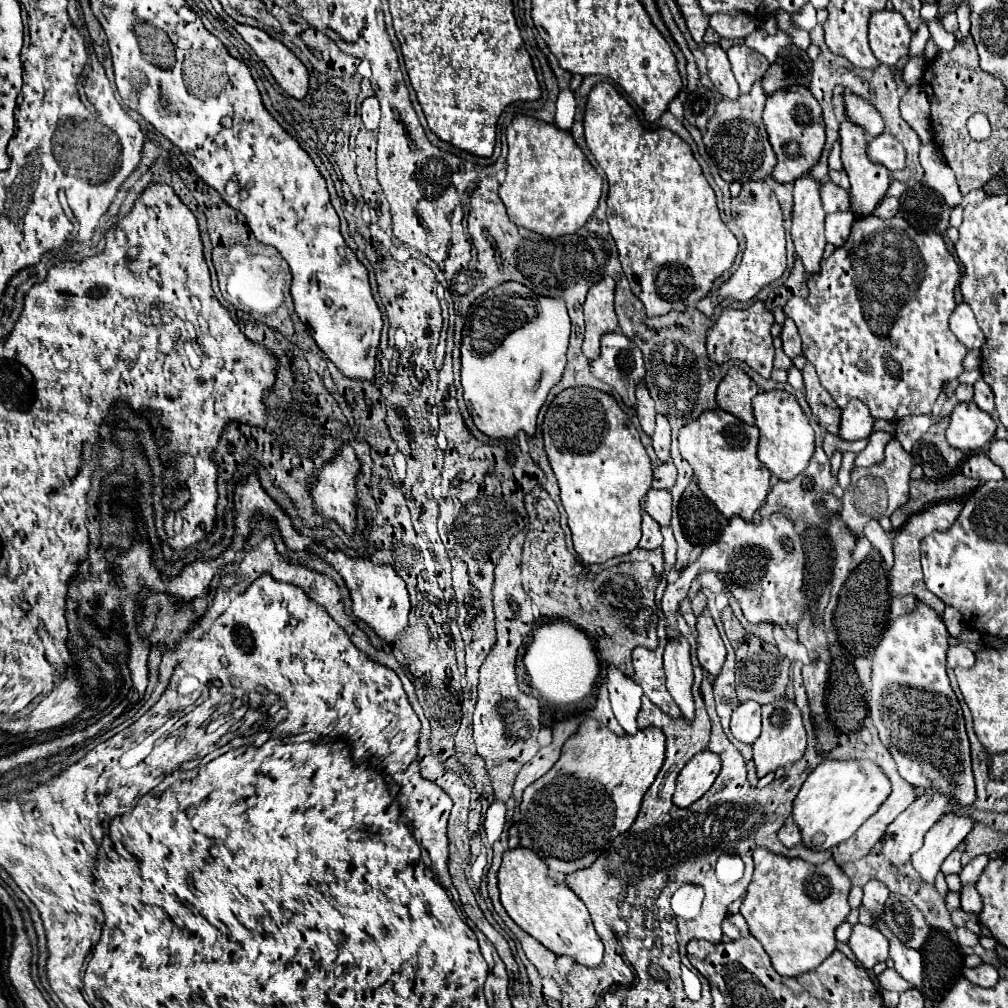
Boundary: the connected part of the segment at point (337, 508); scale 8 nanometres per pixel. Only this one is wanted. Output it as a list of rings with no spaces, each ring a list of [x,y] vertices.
[[[342,446],[342,452],[332,460],[332,464],[326,464],[322,470],[318,470],[318,480],[312,488],[312,498],[314,498],[314,506],[316,512],[322,514],[328,520],[336,520],[344,532],[354,534],[354,526],[356,526],[356,486],[354,486],[354,478],[360,470],[360,462],[356,460],[356,454],[352,450],[352,446]]]

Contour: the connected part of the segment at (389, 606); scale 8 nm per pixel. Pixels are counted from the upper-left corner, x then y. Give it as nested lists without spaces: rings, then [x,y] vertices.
[[[338,548],[328,550],[326,560],[342,574],[352,596],[354,614],[360,620],[364,620],[370,628],[374,628],[376,634],[382,636],[388,644],[394,642],[394,638],[408,626],[410,600],[408,600],[408,590],[404,580],[394,572],[390,564],[374,564],[368,558],[352,558]]]

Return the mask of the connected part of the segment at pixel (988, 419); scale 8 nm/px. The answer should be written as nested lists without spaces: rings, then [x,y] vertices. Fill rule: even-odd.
[[[960,402],[946,428],[946,440],[952,448],[962,452],[976,452],[984,448],[996,432],[996,422],[990,414],[984,414],[974,402]]]

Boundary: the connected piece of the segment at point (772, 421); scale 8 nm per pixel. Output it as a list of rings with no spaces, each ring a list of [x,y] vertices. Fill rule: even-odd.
[[[784,390],[762,392],[752,400],[756,426],[760,428],[760,446],[758,458],[760,462],[778,478],[778,480],[792,480],[796,478],[810,462],[814,454],[814,430],[808,424],[806,414],[802,412],[794,394]]]

